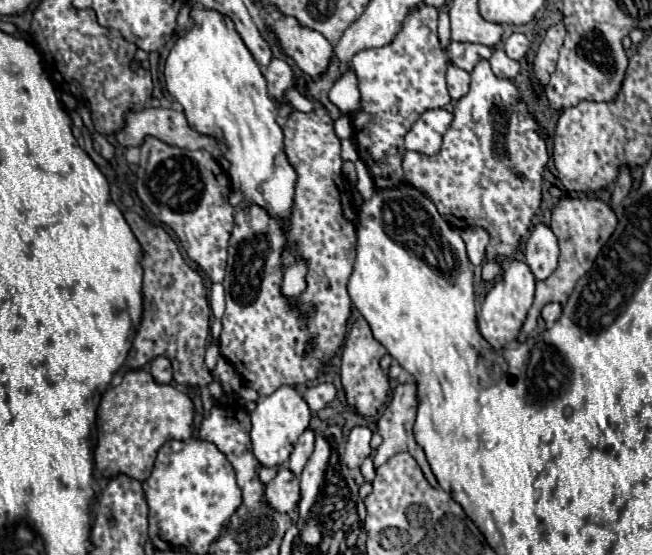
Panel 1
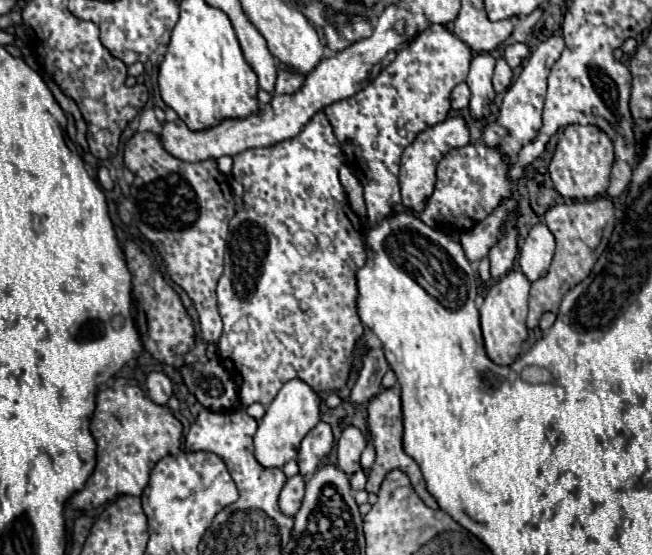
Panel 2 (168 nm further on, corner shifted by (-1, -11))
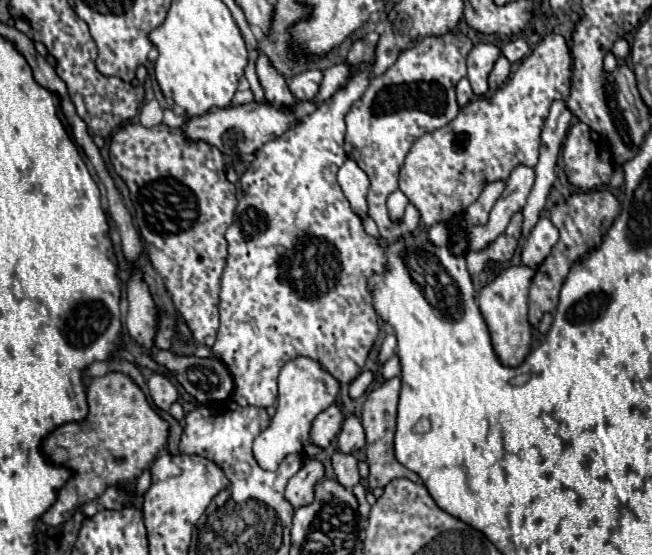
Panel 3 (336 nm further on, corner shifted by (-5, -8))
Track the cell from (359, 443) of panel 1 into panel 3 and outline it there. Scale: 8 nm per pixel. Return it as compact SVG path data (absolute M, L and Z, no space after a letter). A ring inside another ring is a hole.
M348 416L342 422L340 434L336 436L338 442L338 450L344 454L356 454L366 446L366 436L364 436L364 428L360 418L356 416Z

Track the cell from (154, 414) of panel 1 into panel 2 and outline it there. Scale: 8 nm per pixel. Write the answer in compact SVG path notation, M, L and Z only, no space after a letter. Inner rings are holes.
M118 379L114 385L118 385L118 391L106 389L96 397L96 411L90 421L92 435L98 441L96 471L86 487L68 501L70 507L80 511L94 511L116 495L142 495L158 459L180 451L182 423L174 413L164 405L152 403L152 399L128 379Z

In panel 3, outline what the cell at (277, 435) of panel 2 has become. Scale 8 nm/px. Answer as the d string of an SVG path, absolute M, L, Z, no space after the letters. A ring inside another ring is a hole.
M298 356L284 364L278 376L278 404L276 404L276 416L270 420L270 426L256 436L252 452L256 456L256 462L264 470L276 470L280 466L280 460L284 456L302 452L310 438L310 426L316 414L320 414L324 408L328 408L336 396L338 396L338 382L320 366L318 360Z

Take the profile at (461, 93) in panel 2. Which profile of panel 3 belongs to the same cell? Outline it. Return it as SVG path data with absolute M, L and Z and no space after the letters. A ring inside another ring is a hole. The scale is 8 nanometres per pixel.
M462 78L458 84L456 84L456 96L458 96L458 104L464 106L468 104L472 98L474 98L474 92L470 88L470 82L466 78Z

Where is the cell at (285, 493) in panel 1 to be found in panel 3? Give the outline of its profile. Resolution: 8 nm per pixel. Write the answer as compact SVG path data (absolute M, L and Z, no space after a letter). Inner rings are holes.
M306 460L304 466L288 480L286 500L294 508L308 506L314 500L314 486L324 476L324 464L318 460Z

